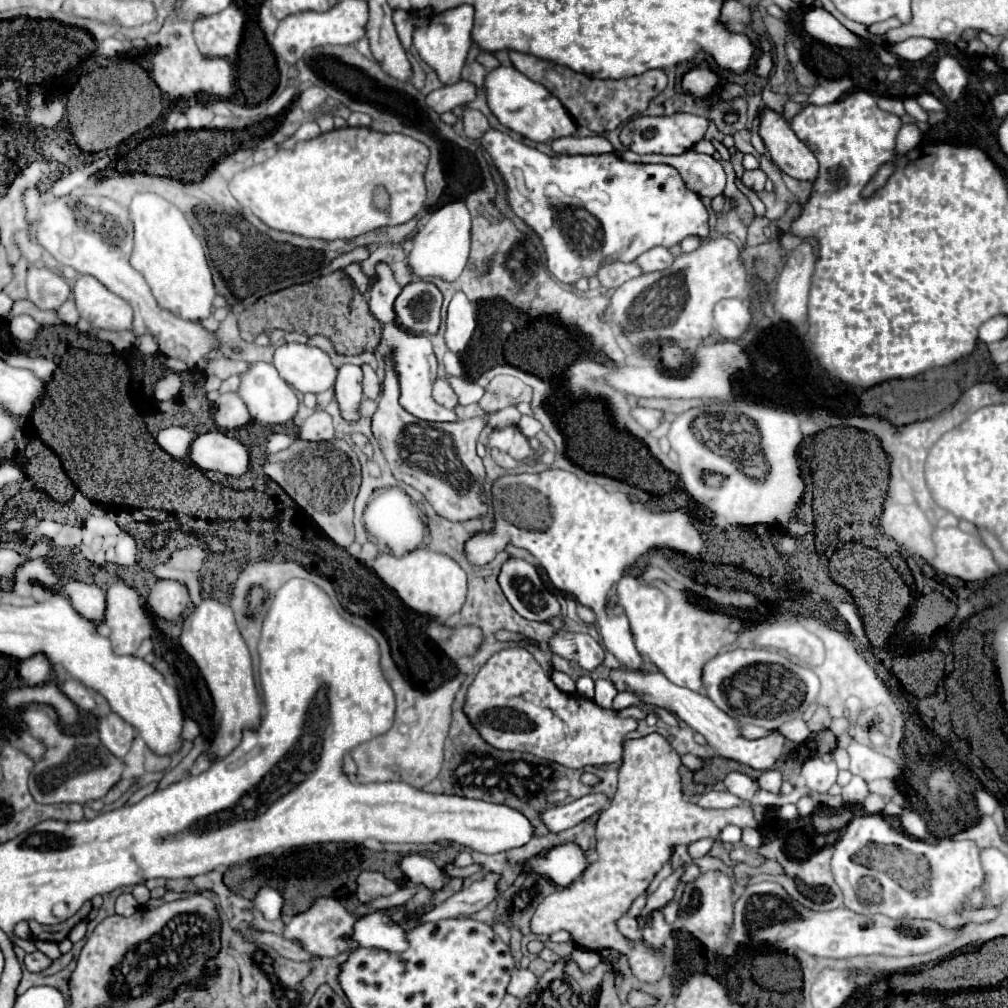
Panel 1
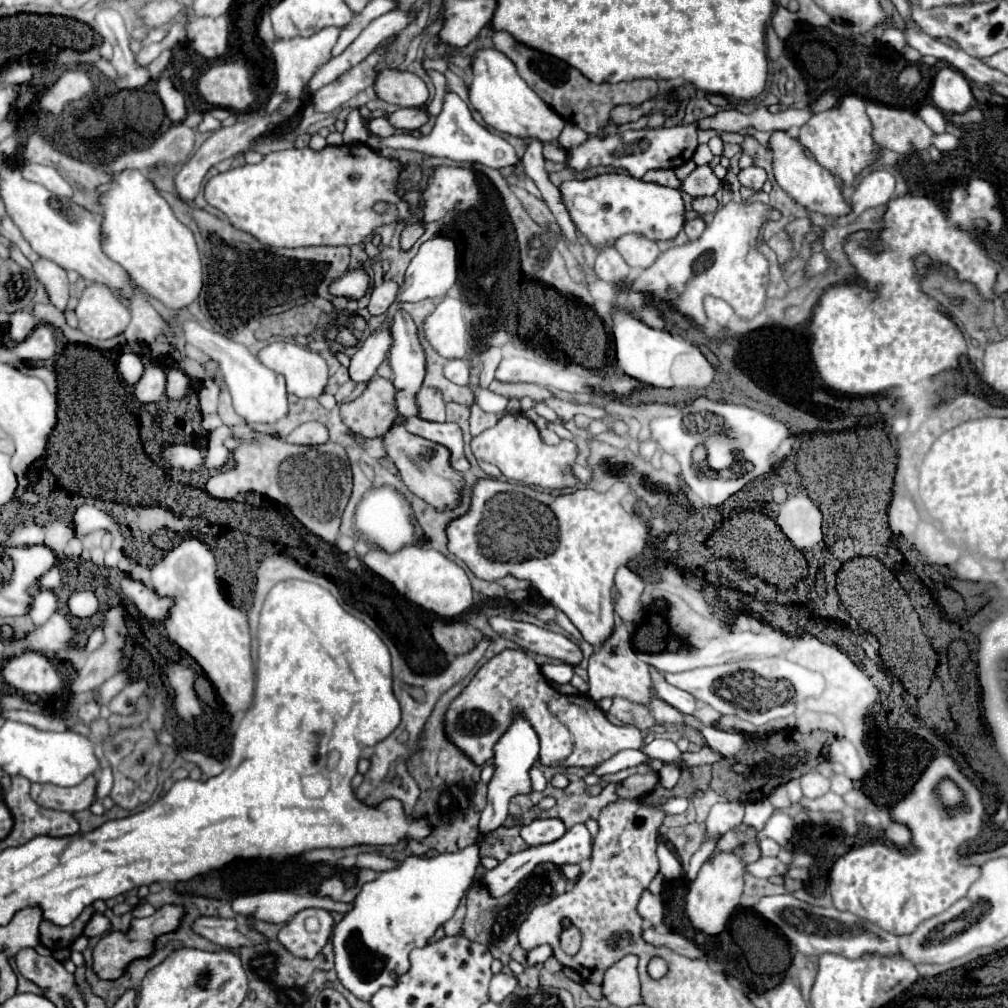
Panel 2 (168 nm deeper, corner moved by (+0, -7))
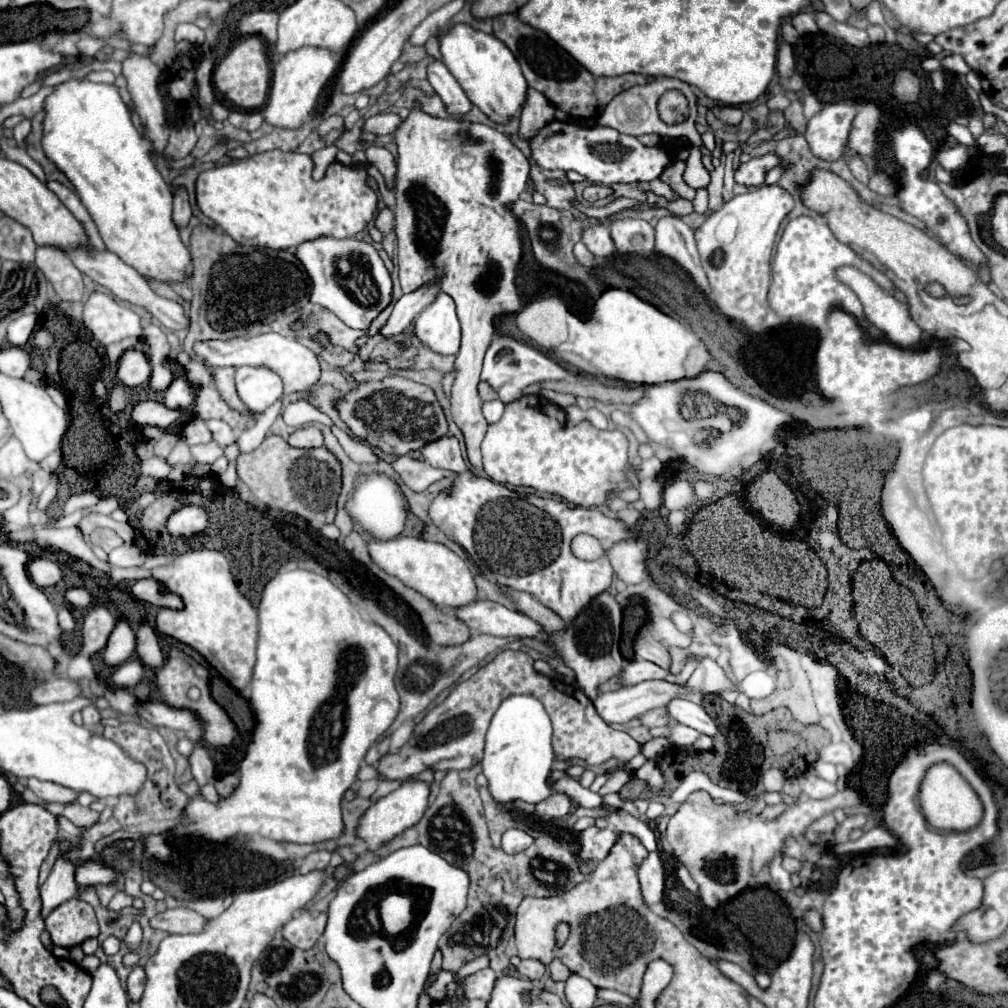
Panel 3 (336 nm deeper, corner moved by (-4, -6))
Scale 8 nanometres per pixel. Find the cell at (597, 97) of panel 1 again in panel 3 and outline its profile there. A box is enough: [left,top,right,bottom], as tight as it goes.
[493,14,647,120]

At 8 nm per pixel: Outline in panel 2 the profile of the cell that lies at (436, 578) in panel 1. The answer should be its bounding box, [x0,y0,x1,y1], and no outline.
[363,545,473,619]

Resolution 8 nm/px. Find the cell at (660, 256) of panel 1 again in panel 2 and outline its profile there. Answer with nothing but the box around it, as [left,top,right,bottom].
[615,233,661,269]

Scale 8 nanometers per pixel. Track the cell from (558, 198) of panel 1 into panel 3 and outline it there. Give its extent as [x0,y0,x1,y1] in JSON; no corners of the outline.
[427,60,473,114]

